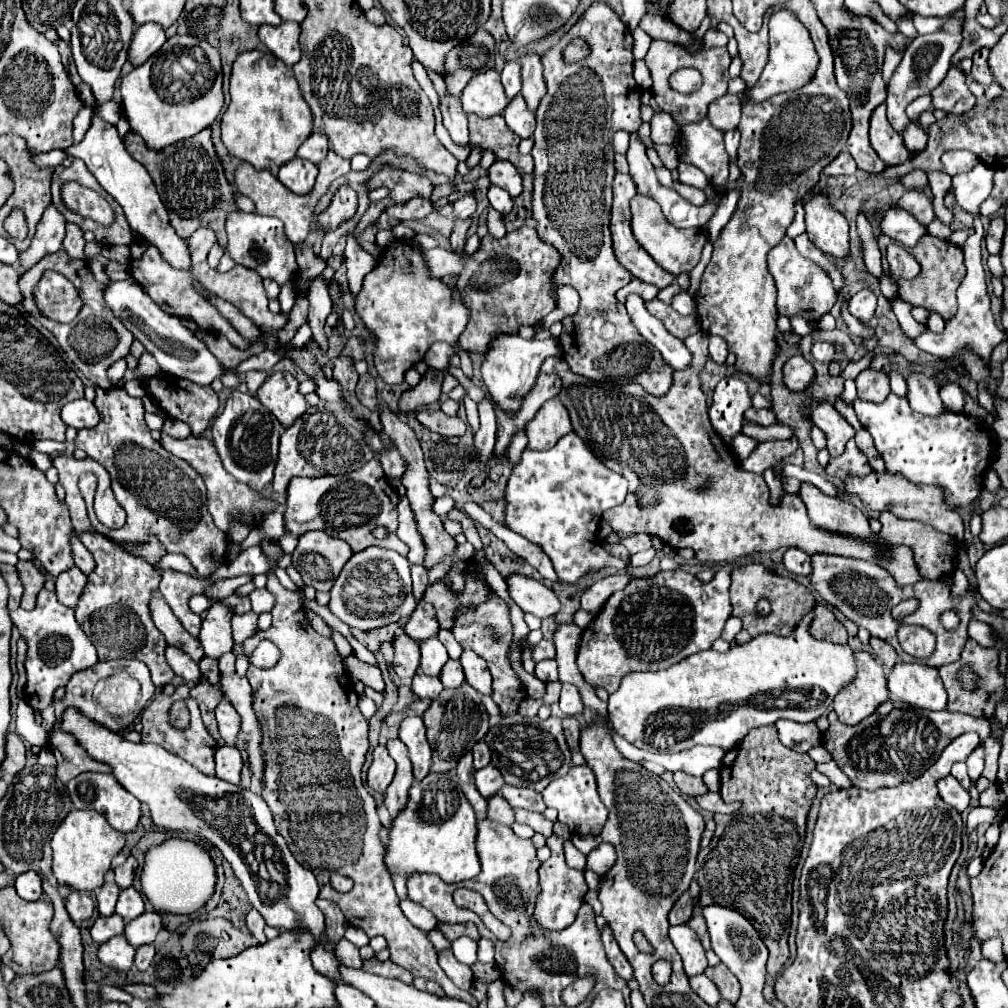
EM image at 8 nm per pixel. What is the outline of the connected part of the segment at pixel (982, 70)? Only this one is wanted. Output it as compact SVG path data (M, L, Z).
M983 47L973 55L973 67L971 67L971 77L981 83L983 87L987 87L993 79L989 73L989 65L987 65L987 57L989 57L989 49Z

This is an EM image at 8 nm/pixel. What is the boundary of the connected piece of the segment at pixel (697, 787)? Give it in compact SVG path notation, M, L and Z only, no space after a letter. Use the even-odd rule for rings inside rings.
M675 773L675 785L679 787L679 791L683 795L691 795L691 797L697 797L697 795L705 795L707 793L707 787L703 783L701 777L693 777L693 775L687 775L687 773Z

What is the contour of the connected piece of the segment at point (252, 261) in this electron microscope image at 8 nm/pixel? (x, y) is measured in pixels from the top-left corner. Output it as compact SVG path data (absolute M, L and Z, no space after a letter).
M233 211L231 215L227 215L225 231L229 237L227 253L235 259L235 263L257 271L261 277L269 277L269 279L277 281L279 285L285 285L297 273L295 249L293 249L293 243L289 243L285 239L283 223L279 219L265 217L259 213Z

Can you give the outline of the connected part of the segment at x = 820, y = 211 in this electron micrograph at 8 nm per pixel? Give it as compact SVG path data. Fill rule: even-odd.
M813 195L805 205L805 223L809 239L835 259L849 255L849 225L845 217L829 207L825 195Z

